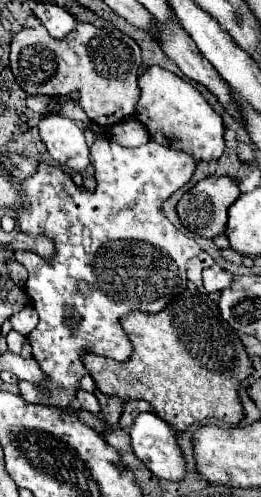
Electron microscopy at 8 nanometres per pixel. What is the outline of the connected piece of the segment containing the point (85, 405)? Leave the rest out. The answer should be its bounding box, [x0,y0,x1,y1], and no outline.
[77,390,99,414]

